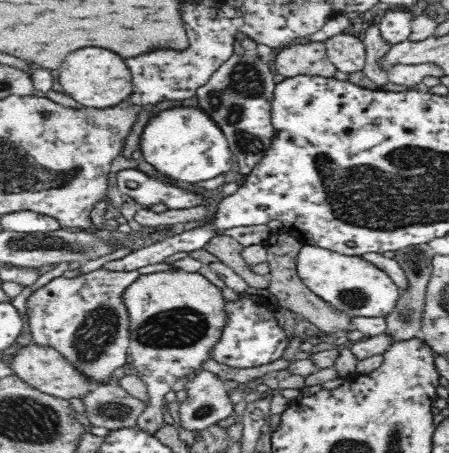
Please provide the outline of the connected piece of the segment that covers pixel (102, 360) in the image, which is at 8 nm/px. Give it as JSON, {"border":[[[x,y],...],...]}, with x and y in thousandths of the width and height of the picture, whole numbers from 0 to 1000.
{"border":[[[214,594],[183,603],[167,614],[140,607],[120,614],[107,627],[80,636],[58,658],[62,724],[71,742],[71,759],[109,764],[134,779],[183,834],[218,850],[249,845],[245,832],[258,812],[287,810],[287,715],[285,687],[272,673],[269,645],[307,609],[305,598],[245,600]]]}

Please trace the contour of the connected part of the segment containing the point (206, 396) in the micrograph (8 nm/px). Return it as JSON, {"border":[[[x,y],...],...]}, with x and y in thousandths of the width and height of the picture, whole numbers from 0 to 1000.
{"border":[[[448,815],[410,848],[414,885],[399,896],[401,936],[416,949],[450,949],[521,918],[523,885],[477,821]]]}

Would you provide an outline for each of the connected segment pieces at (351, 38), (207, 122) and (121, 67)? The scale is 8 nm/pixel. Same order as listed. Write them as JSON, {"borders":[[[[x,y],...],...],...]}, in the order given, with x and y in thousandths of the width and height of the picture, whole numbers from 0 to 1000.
{"borders":[[[[777,66],[762,68],[735,79],[719,95],[735,137],[753,155],[775,163],[813,148],[815,108],[804,77]]],[[[399,232],[356,243],[321,274],[310,300],[312,336],[343,375],[383,397],[383,406],[416,411],[506,384],[517,375],[517,333],[486,272],[441,234]]],[[[196,102],[183,110],[169,110],[165,119],[151,119],[129,155],[129,177],[138,188],[145,208],[158,212],[192,238],[232,243],[263,234],[290,212],[294,181],[290,181],[290,159],[276,141],[276,132],[232,106]]]]}

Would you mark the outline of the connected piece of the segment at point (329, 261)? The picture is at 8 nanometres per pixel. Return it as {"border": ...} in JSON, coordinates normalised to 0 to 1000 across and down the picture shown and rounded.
{"border":[[[675,543],[661,570],[661,598],[695,645],[775,700],[857,702],[873,691],[893,649],[882,625],[829,578],[708,543]]]}

